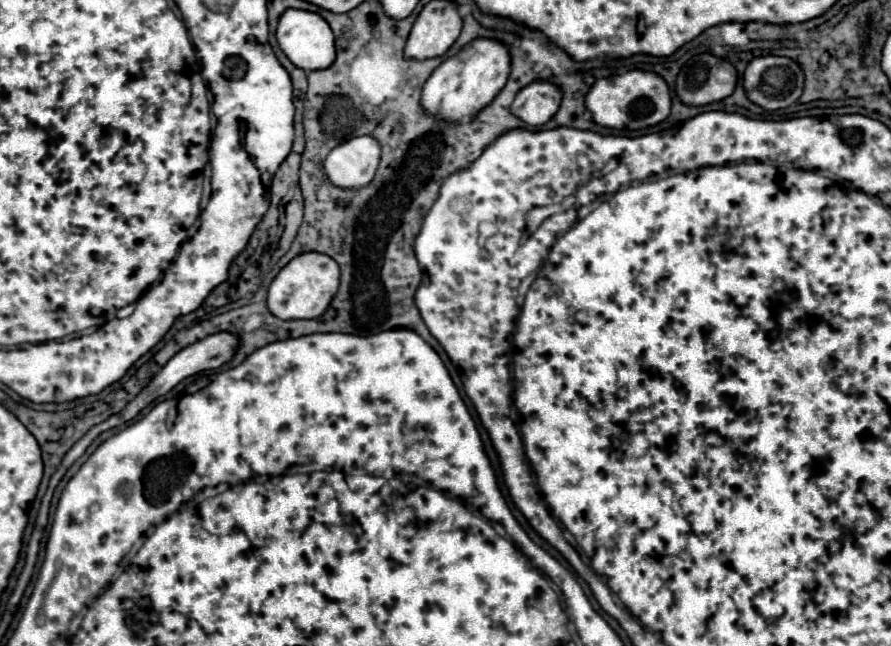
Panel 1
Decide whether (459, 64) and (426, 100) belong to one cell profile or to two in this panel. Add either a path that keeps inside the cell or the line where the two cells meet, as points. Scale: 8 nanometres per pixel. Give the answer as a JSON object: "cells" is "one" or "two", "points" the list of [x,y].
{"cells":"one","points":[[435,83]]}

